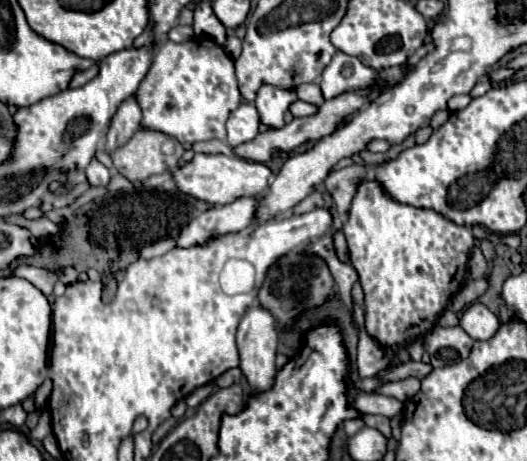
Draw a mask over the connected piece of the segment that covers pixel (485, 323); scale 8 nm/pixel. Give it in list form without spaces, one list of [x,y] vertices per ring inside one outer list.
[[[475,301],[471,303],[463,315],[461,315],[461,327],[473,337],[473,339],[479,339],[479,341],[487,341],[491,339],[497,329],[499,329],[499,319],[495,317],[495,313],[491,313],[483,303]]]

